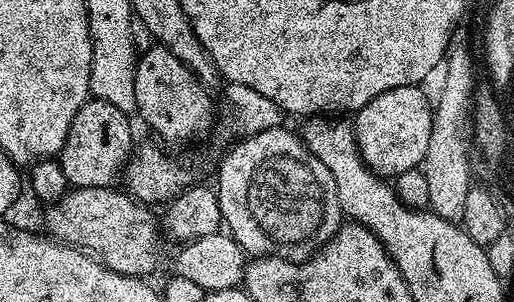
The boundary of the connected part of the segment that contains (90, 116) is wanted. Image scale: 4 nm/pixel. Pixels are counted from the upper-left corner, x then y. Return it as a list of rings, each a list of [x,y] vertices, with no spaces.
[[[91,97],[76,116],[72,116],[72,128],[62,145],[62,153],[56,161],[64,172],[71,187],[92,188],[93,186],[109,187],[114,177],[123,173],[124,167],[132,157],[136,145],[134,134],[130,131],[131,119],[120,108],[104,100]]]

